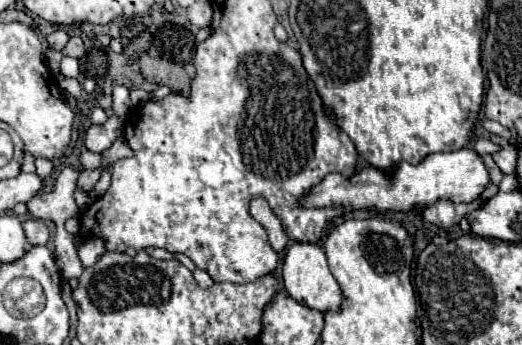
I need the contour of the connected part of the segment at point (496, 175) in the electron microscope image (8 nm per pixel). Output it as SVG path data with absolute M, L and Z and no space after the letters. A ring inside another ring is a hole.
M485 155L483 159L485 159L485 165L487 165L487 169L489 169L489 175L491 175L491 183L493 183L493 185L499 185L505 173L503 173L503 171L501 171L501 169L495 165L495 161L493 161L493 157L491 157L491 155Z

